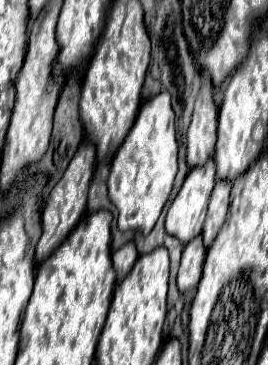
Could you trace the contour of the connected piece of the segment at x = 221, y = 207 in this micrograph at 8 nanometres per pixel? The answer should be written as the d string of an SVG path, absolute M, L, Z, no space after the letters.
M224 179L216 181L216 187L212 191L212 197L210 197L210 207L208 207L204 231L202 231L206 247L212 245L212 241L216 239L218 231L222 229L222 225L226 221L228 207L230 207L230 189L232 189L230 181L224 181Z

